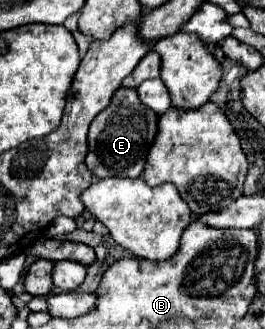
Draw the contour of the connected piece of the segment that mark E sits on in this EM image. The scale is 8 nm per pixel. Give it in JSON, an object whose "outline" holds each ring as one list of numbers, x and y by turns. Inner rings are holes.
{"outline":[[149,50,143,56,143,60,137,64,133,74,123,80,123,86,129,86,129,88,119,88,113,94,109,106,105,110,101,110,97,114,97,118,91,122,89,154,85,158,85,164,93,176,97,176,97,178,139,178,143,174,145,158,157,136,159,114,155,114,151,108,147,108,139,100,135,88,143,80,157,78,159,70,161,70,161,58,155,50]]}

